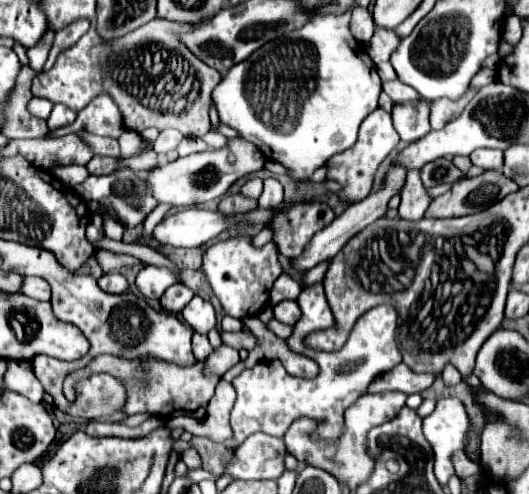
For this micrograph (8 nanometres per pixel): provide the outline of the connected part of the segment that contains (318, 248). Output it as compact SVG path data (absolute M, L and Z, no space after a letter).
M394 160L390 162L388 166L388 174L384 176L384 184L380 190L374 190L372 194L368 194L364 200L356 202L356 204L350 204L340 216L336 216L336 220L332 224L328 224L328 228L322 228L320 232L316 232L316 236L312 236L312 244L308 244L308 248L304 248L304 256L300 256L300 260L292 260L292 268L296 272L308 272L310 268L318 266L320 262L326 262L326 260L332 260L338 250L354 236L358 234L362 228L366 228L368 224L372 224L374 220L382 218L388 210L388 202L392 196L396 196L402 188L404 188L404 182L406 182L406 172L404 168L400 168L400 164L396 164Z

